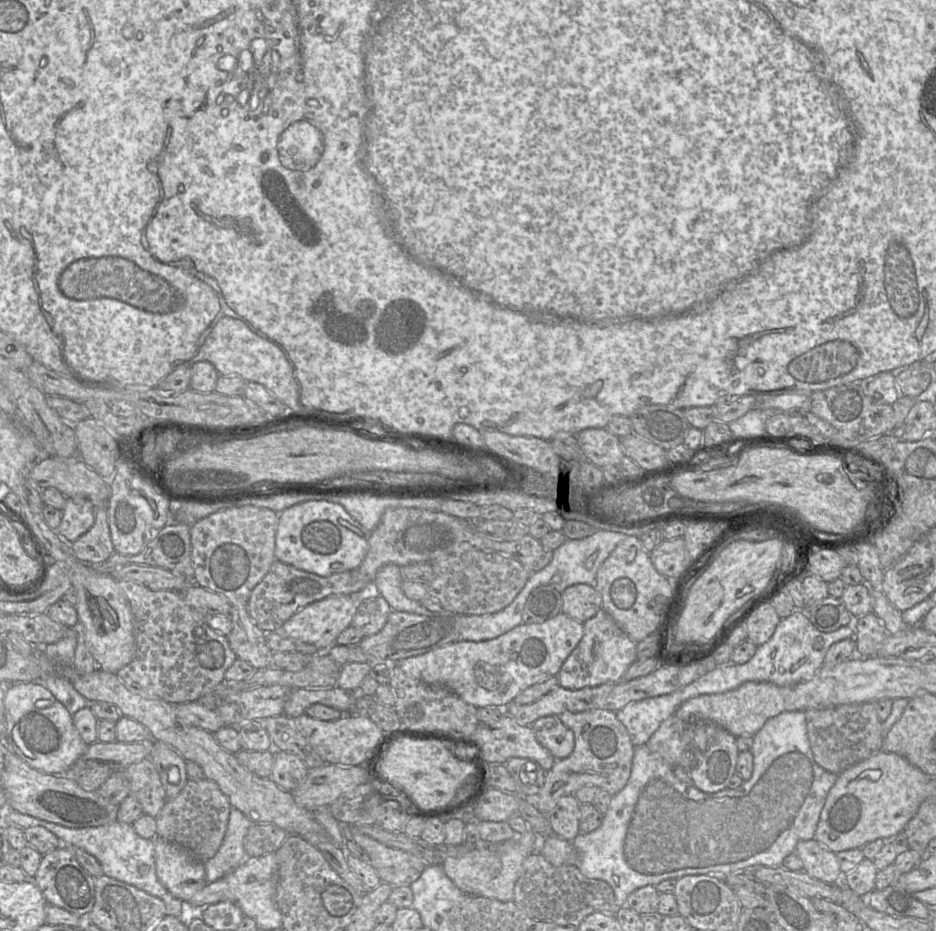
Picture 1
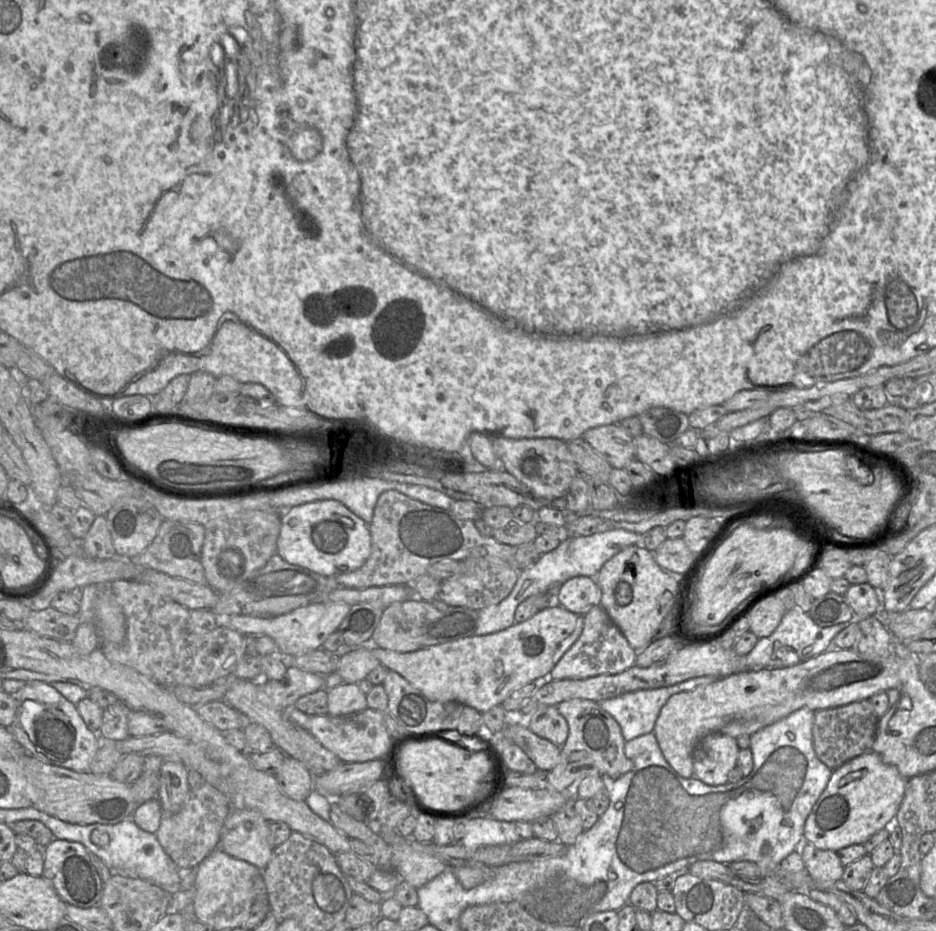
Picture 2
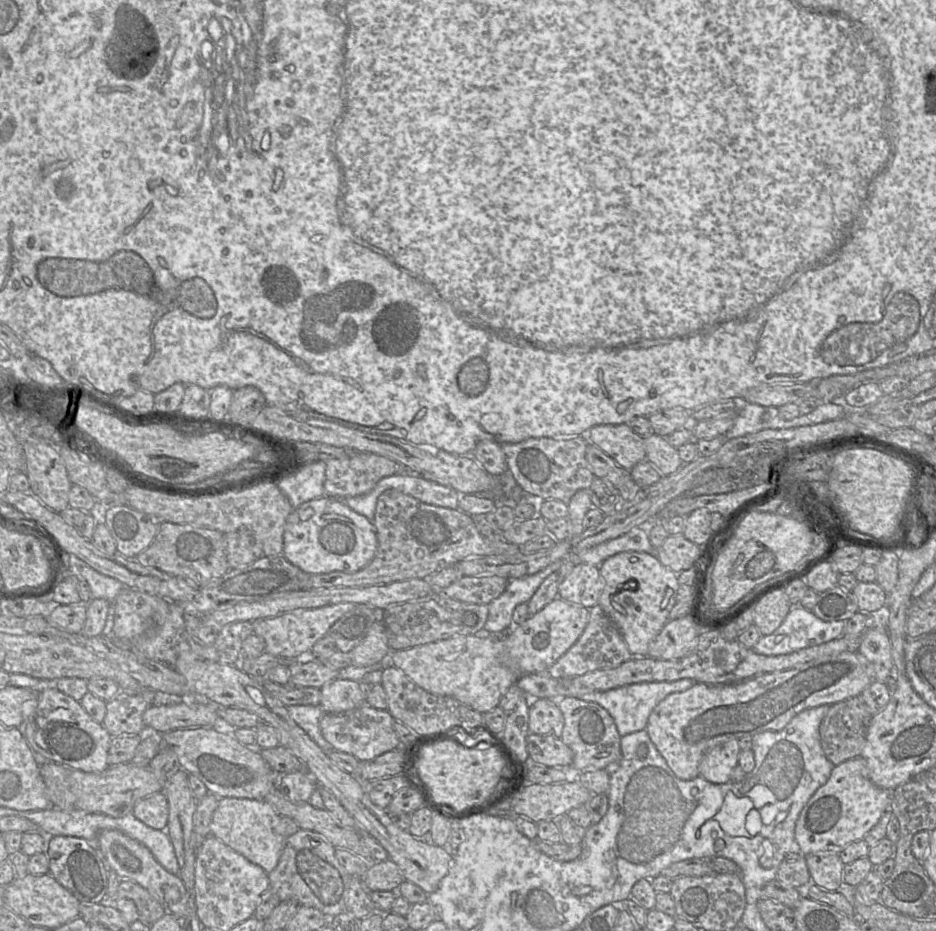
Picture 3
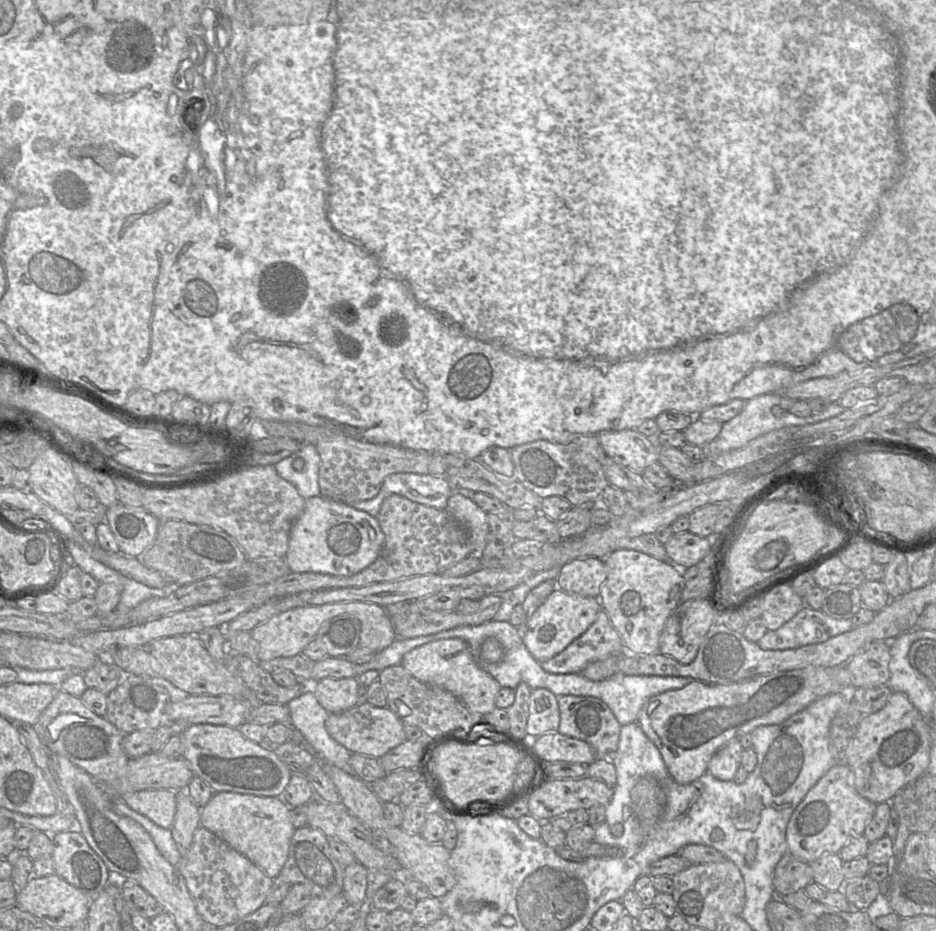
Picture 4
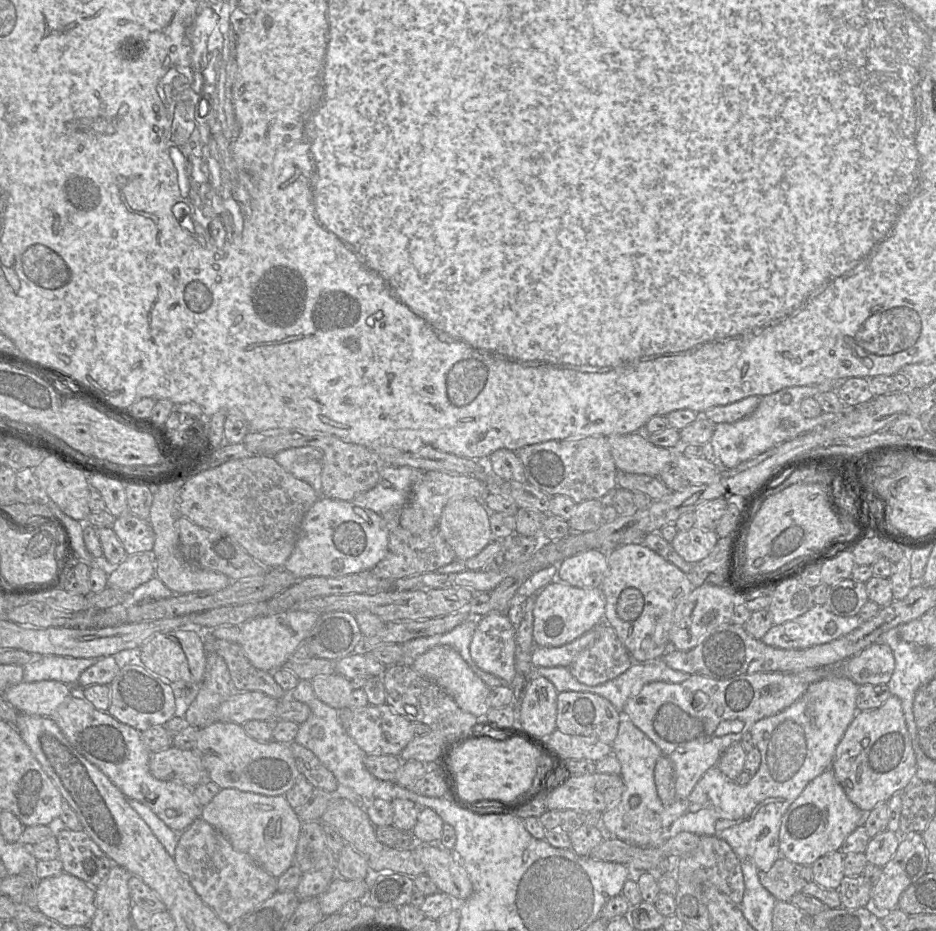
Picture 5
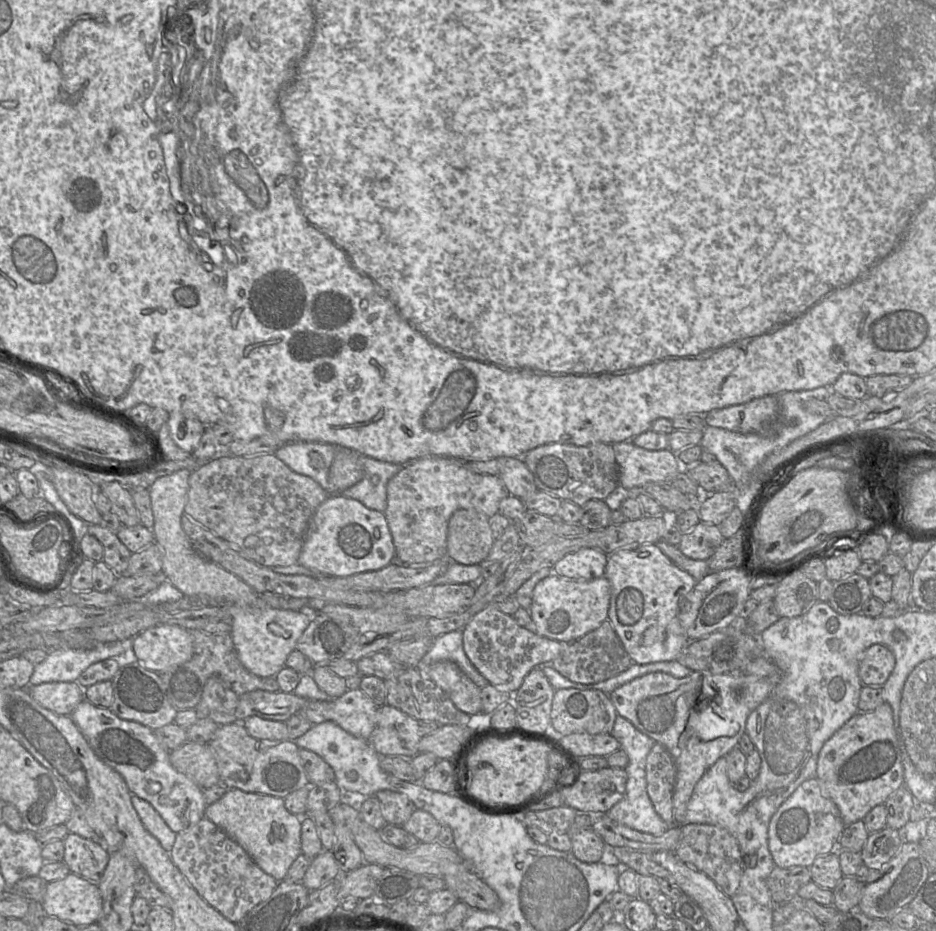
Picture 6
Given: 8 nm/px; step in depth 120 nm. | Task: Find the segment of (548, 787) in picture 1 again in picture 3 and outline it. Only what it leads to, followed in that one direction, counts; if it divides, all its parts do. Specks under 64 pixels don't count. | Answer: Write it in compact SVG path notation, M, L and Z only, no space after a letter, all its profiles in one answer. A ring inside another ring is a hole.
M557 697L558 707L564 716L561 740L572 750L570 773L585 770L607 769L610 772L621 759L621 736L609 712L594 702L574 697Z

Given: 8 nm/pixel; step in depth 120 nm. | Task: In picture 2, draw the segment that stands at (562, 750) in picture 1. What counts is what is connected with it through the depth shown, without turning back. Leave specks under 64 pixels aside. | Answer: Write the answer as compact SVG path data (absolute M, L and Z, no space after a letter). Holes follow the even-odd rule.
M541 706L525 720L527 727L537 736L562 747L568 737L568 724L557 706Z

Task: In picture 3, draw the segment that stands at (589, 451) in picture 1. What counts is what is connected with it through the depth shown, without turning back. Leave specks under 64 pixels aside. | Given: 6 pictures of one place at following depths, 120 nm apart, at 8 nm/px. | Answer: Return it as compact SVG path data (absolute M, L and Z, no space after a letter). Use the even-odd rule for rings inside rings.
M627 424L598 425L588 430L585 436L589 445L595 445L628 471L646 460L644 438Z

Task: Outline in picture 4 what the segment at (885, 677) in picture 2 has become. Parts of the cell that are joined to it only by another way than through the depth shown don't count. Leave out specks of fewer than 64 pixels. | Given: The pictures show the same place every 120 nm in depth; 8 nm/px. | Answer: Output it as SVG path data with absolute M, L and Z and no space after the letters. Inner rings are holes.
M846 665L842 666L833 666L833 667L823 667L823 666L807 666L805 668L789 670L789 671L780 671L770 674L759 675L753 678L745 679L732 684L719 684L719 683L709 683L699 680L693 680L688 685L684 686L681 689L669 690L658 695L655 695L649 698L642 708L639 711L637 717L637 723L640 725L647 737L652 741L652 743L660 751L662 758L665 762L665 765L674 779L675 782L681 785L690 784L700 776L705 774L708 770L708 765L714 754L724 745L726 745L730 740L741 737L744 734L751 733L754 729L762 725L774 725L780 724L809 706L812 702L817 699L824 697L828 694L840 693L840 692L851 692L853 689L851 682L851 675L846 669Z

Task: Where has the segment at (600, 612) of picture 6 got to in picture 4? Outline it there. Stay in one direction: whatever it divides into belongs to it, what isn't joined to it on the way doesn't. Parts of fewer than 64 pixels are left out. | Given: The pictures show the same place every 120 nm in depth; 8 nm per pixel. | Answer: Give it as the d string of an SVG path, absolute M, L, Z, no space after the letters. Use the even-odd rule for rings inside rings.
M556 588L533 614L522 641L539 663L547 661L581 636L596 621L601 609L599 598L578 596Z

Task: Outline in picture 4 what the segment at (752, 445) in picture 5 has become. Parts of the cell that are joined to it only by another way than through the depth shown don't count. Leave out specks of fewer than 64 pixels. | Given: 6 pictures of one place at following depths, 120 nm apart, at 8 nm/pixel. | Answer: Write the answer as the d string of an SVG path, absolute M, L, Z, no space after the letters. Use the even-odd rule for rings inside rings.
M767 393L745 400L746 403L740 413L729 421L723 423L722 429L716 438L720 451L727 452L738 449L745 446L752 439L770 431L786 426L800 426L817 423L837 416L845 410L838 401L830 403L830 405L822 412L813 413L808 417L798 417L790 412L790 409L796 400L798 399L789 398L782 393ZM774 406L780 406L784 410L784 414L780 417L775 417L772 412Z

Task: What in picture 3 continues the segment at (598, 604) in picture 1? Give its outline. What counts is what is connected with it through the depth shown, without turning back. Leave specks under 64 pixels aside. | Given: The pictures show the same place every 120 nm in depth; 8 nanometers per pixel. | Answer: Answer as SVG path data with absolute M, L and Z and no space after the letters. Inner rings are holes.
M577 562L560 584L558 597L591 609L599 603L603 589L599 566Z

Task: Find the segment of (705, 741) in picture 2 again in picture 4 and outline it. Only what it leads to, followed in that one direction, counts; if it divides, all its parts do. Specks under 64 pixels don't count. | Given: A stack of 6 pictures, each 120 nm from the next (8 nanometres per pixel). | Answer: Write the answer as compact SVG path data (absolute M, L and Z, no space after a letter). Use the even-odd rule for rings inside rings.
M739 738L730 740L714 754L707 771L719 780L732 780L741 765L743 750Z

